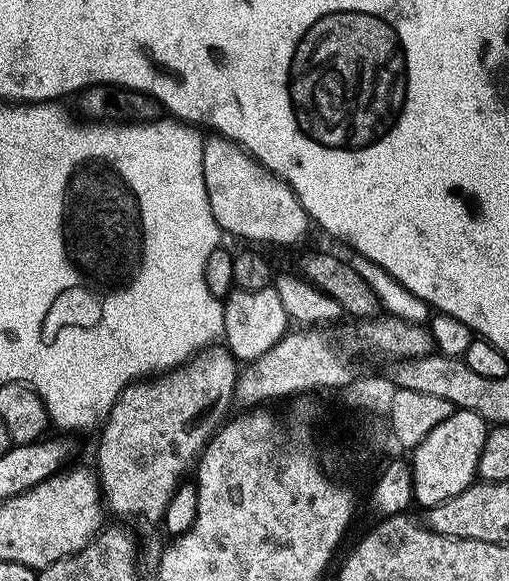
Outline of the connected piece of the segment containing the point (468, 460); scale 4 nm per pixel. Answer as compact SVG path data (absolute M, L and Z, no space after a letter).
M454 409L447 420L431 428L418 446L412 447L413 502L422 508L443 504L451 496L459 496L467 487L478 481L479 455L487 440L490 424L474 411Z

